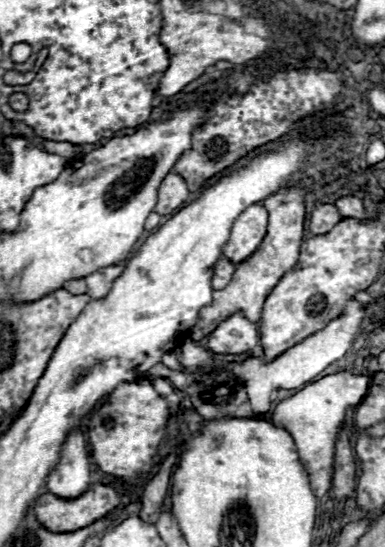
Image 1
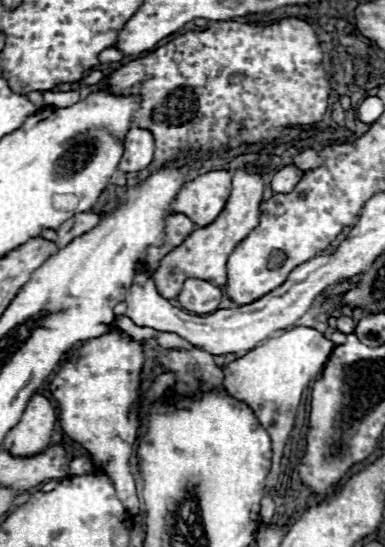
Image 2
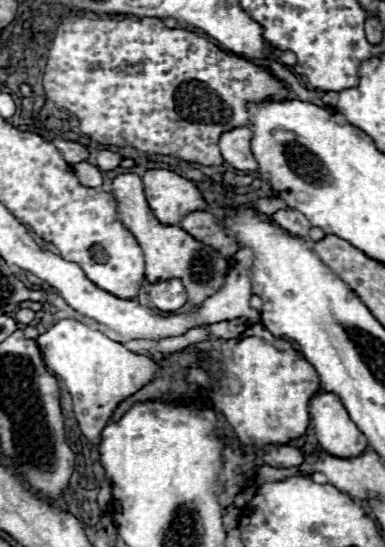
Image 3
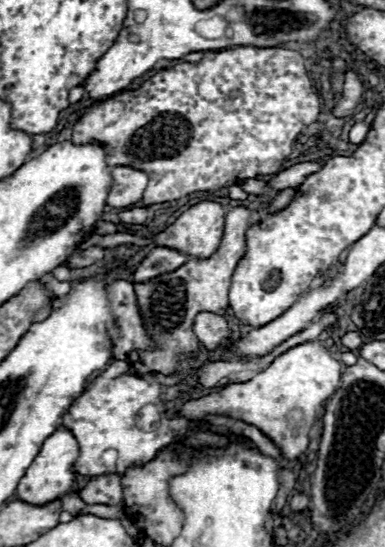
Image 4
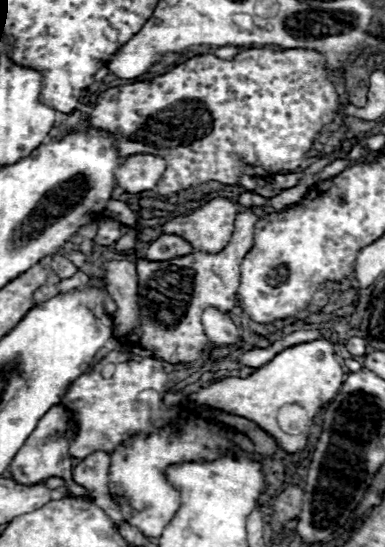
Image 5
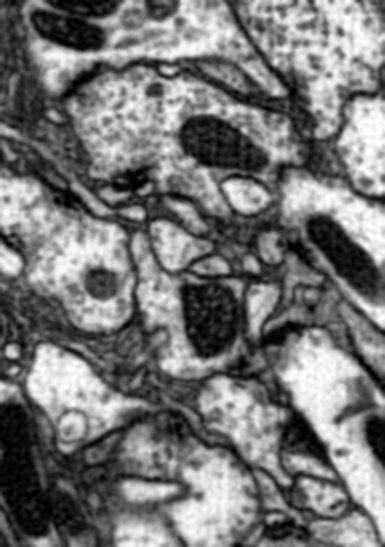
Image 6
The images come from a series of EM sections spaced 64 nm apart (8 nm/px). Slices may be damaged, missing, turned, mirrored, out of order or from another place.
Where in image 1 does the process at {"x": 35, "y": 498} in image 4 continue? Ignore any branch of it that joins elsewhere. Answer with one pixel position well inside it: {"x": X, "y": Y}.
{"x": 70, "y": 477}

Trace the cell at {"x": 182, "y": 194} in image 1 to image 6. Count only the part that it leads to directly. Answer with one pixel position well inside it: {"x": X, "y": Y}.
{"x": 246, "y": 196}

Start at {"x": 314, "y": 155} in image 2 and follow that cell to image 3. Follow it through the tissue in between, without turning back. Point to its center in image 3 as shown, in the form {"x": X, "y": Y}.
{"x": 72, "y": 152}

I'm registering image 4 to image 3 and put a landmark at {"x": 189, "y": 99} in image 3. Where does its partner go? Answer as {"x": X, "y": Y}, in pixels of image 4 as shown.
{"x": 176, "y": 132}

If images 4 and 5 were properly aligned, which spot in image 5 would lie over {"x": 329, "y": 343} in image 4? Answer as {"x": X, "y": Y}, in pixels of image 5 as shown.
{"x": 332, "y": 345}

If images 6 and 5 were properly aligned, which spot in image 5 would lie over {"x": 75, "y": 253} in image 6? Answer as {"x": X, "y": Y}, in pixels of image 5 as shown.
{"x": 304, "y": 245}

